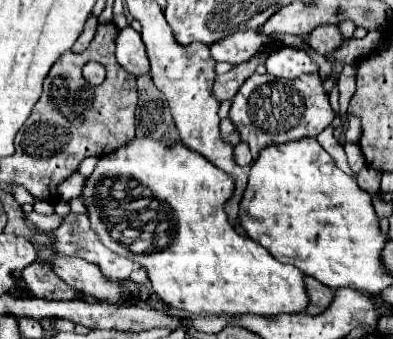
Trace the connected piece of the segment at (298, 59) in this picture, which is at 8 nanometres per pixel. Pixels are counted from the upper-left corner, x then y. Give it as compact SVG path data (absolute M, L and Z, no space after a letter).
M283 48L275 54L271 54L265 62L267 70L275 78L285 78L285 80L295 80L301 74L315 74L319 72L319 66L315 60L309 56L307 50L299 48Z

